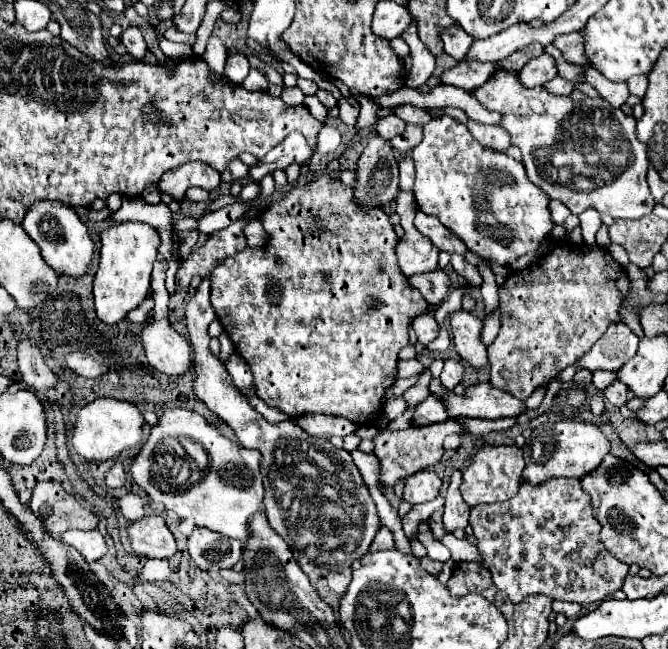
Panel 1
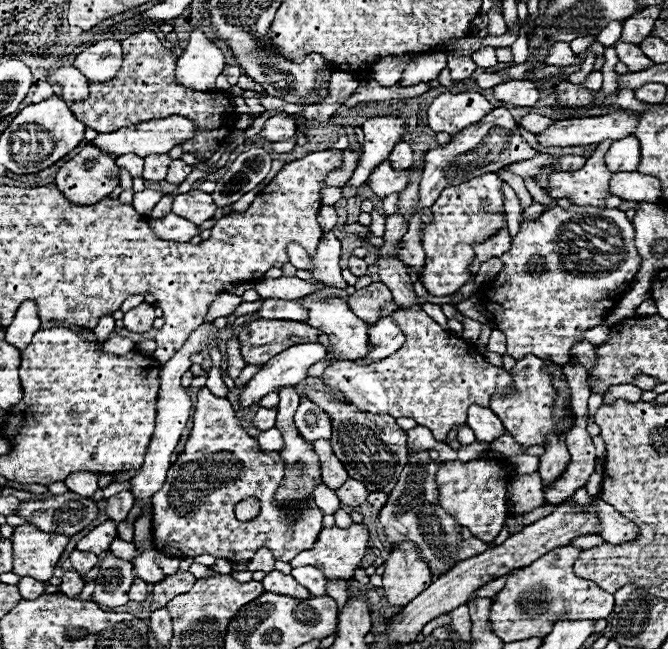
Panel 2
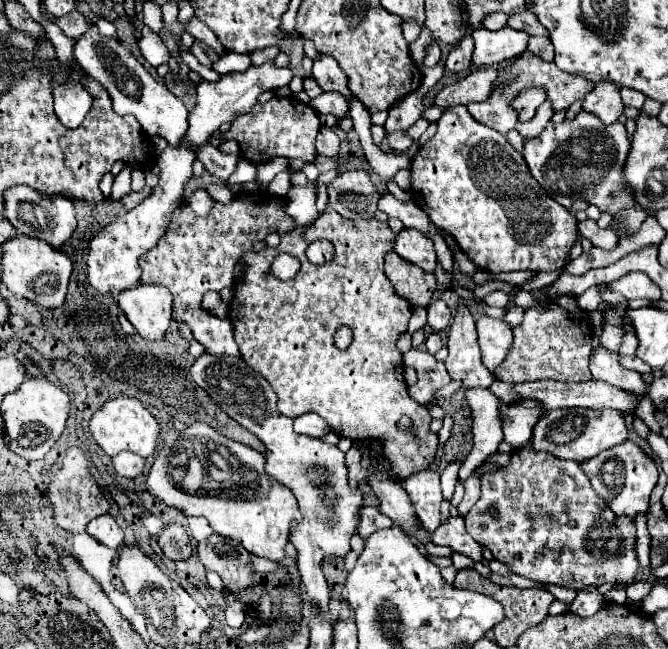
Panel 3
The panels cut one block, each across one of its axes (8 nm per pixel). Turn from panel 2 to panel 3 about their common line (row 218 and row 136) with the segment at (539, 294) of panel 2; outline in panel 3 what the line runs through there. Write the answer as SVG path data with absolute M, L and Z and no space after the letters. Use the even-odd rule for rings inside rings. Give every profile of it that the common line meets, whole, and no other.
M580 110L574 120L562 124L548 124L540 136L526 138L522 156L532 176L542 184L548 196L558 200L564 208L572 208L574 200L584 198L588 204L596 204L600 212L620 212L622 208L634 208L634 192L622 176L626 156L630 152L630 140L622 122L602 124L590 112Z

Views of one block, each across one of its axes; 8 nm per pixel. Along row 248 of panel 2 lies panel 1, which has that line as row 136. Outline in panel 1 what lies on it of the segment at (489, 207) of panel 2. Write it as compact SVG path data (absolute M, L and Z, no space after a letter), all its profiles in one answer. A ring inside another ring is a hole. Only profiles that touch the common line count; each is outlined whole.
M450 116L434 118L424 126L424 140L412 150L412 160L416 166L414 196L418 210L438 216L446 228L450 228L466 242L468 250L484 260L494 260L498 264L510 266L524 254L536 254L538 244L554 228L548 210L550 200L538 186L528 180L524 166L506 154L486 152L480 148L478 140L474 140L466 124L460 124Z

